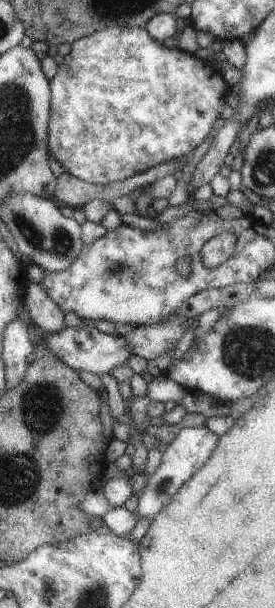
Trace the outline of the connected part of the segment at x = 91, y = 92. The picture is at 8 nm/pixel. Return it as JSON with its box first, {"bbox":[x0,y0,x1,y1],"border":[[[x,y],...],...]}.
{"bbox":[47,27,228,186],"border":[[[105,27],[90,35],[77,39],[70,45],[70,52],[63,57],[64,62],[57,68],[56,74],[49,81],[49,114],[47,117],[47,151],[58,162],[64,173],[76,179],[105,186],[115,181],[122,181],[133,175],[145,172],[151,167],[188,155],[208,136],[220,122],[224,97],[228,90],[224,86],[220,71],[210,62],[198,59],[192,53],[185,53],[178,48],[169,50],[156,40],[147,36],[143,27]]]}

